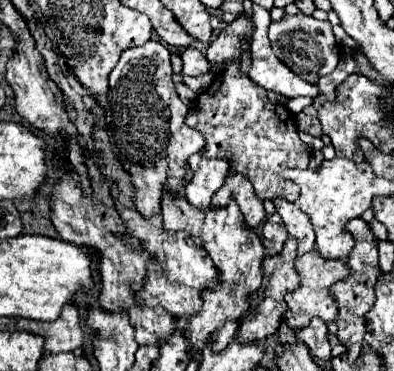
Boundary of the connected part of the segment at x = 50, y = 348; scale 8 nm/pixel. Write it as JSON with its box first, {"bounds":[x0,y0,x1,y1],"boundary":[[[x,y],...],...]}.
{"bounds":[20,305,84,353],"boundary":[[[66,305],[60,313],[60,317],[52,323],[44,321],[30,321],[24,319],[20,329],[30,331],[34,335],[42,335],[46,339],[46,353],[68,353],[68,351],[78,351],[84,345],[84,331],[82,331],[82,321],[76,305]]]}

